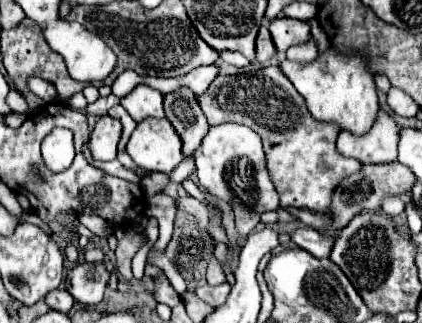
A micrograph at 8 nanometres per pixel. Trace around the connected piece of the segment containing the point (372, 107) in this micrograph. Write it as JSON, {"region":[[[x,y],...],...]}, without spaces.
{"region":[[[330,48],[310,64],[298,64],[286,60],[280,64],[280,68],[294,84],[294,88],[304,96],[312,118],[316,118],[318,122],[338,124],[340,130],[348,130],[354,136],[366,134],[376,122],[380,106],[378,106],[374,74],[368,70],[362,56],[344,58],[342,54],[336,54],[334,48]]]}

